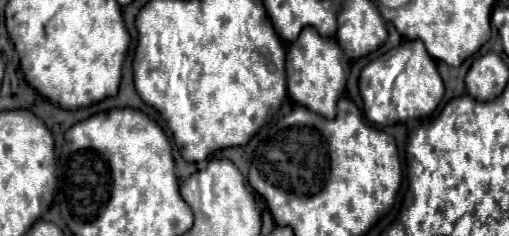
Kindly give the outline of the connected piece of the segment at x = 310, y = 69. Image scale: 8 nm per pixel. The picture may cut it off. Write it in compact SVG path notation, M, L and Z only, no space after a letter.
M304 27L300 37L288 49L286 75L288 75L288 95L298 105L304 105L326 119L336 117L336 103L346 87L346 77L340 65L340 47L336 39L322 37L314 27Z

